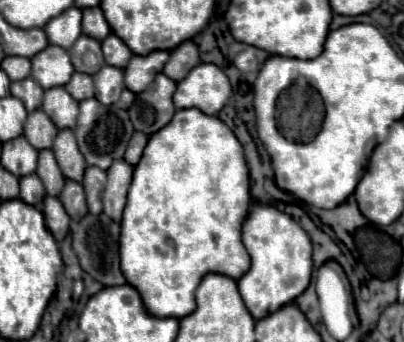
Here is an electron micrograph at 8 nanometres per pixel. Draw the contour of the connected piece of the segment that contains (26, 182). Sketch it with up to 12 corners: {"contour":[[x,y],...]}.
{"contour":[[36,173],[20,177],[20,199],[42,207],[44,185]]}

